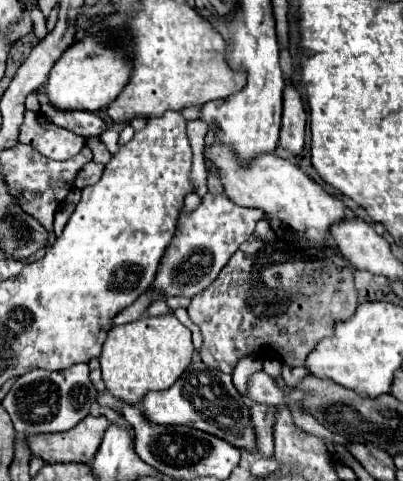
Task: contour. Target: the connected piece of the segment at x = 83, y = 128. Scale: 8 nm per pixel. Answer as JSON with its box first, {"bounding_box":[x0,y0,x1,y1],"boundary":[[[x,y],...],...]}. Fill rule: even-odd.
{"bounding_box":[38,84,106,138],"boundary":[[[42,84],[38,90],[38,102],[40,102],[40,112],[44,116],[48,116],[56,126],[62,126],[74,134],[80,134],[84,138],[88,136],[100,136],[106,130],[106,124],[102,118],[98,118],[92,112],[84,112],[84,110],[60,110],[56,106],[50,104],[48,96],[46,96],[46,84]]]}

